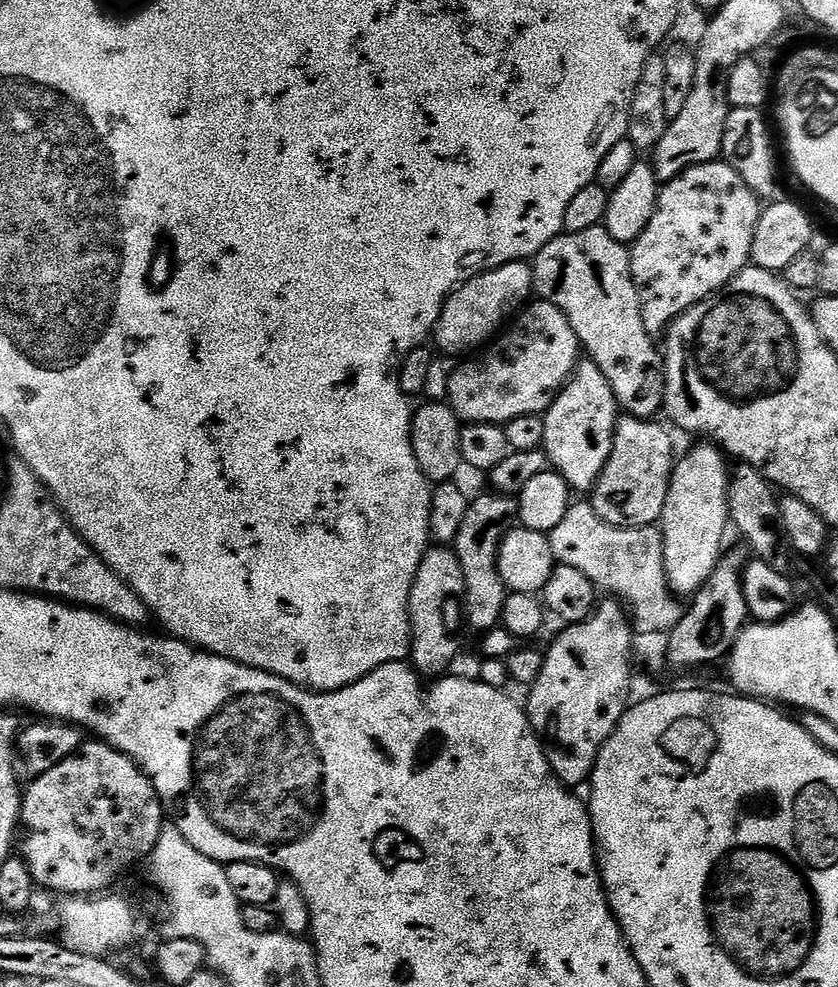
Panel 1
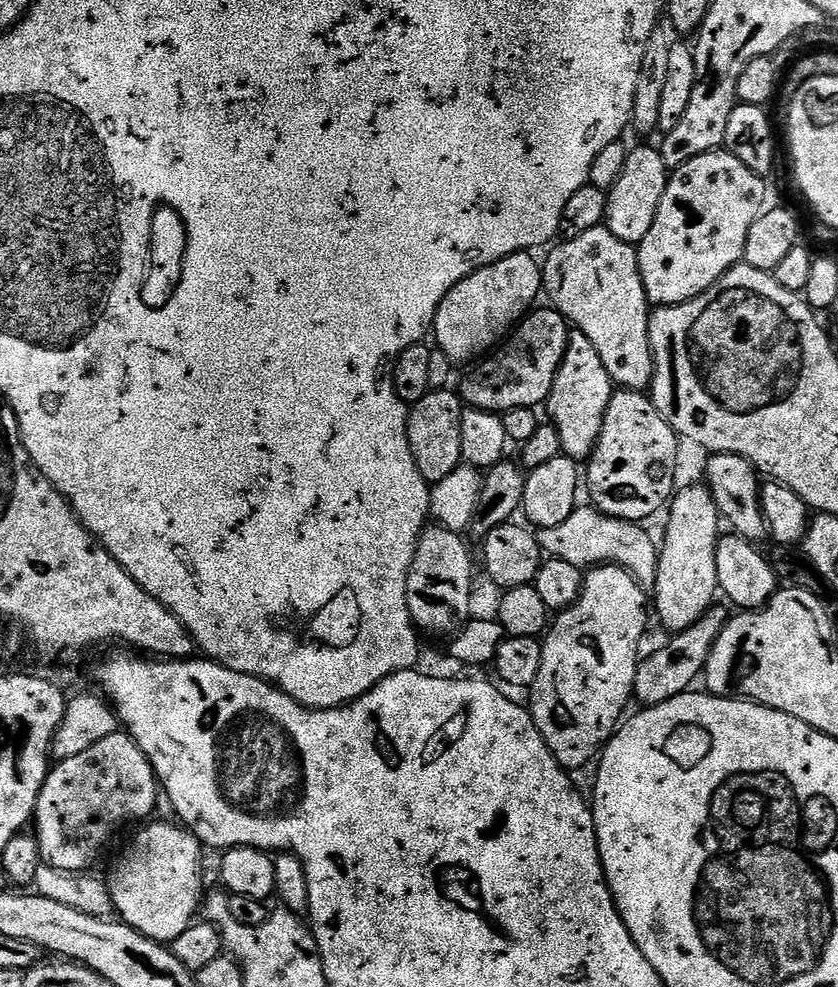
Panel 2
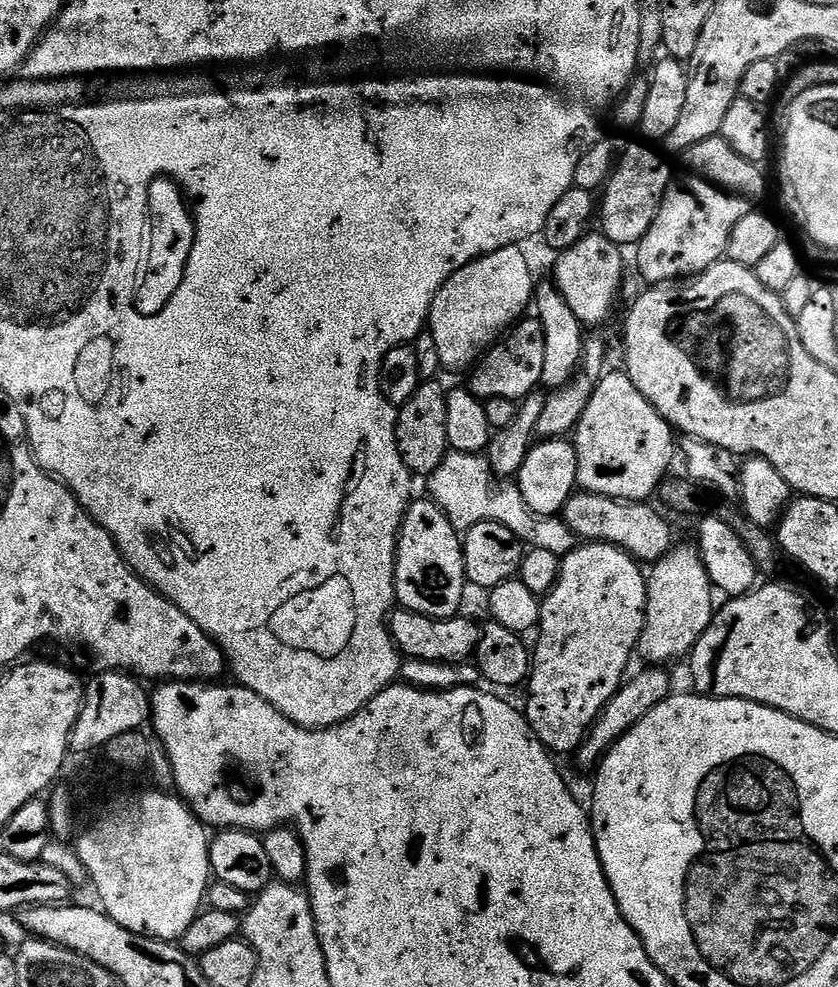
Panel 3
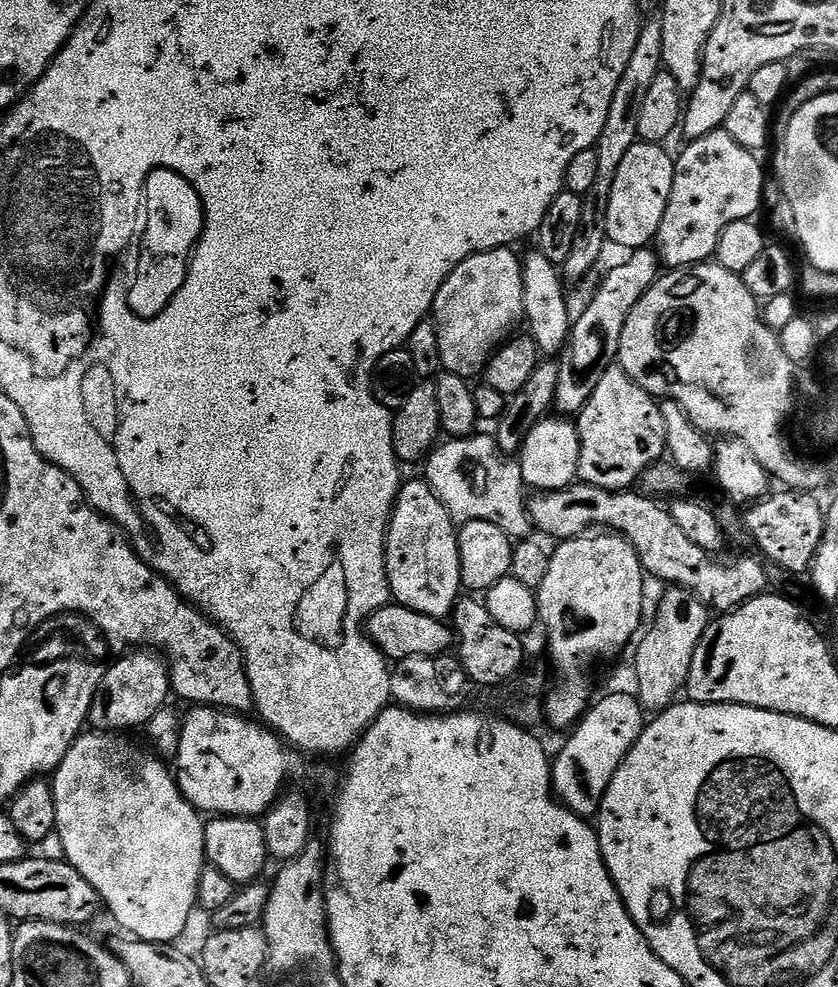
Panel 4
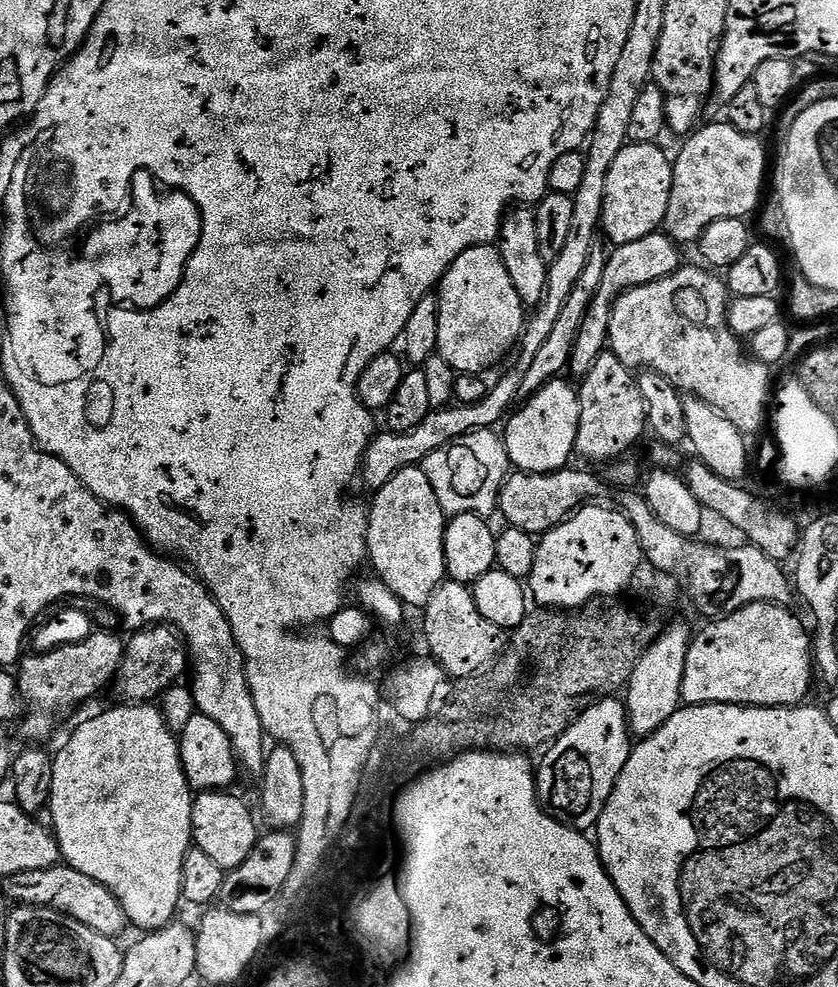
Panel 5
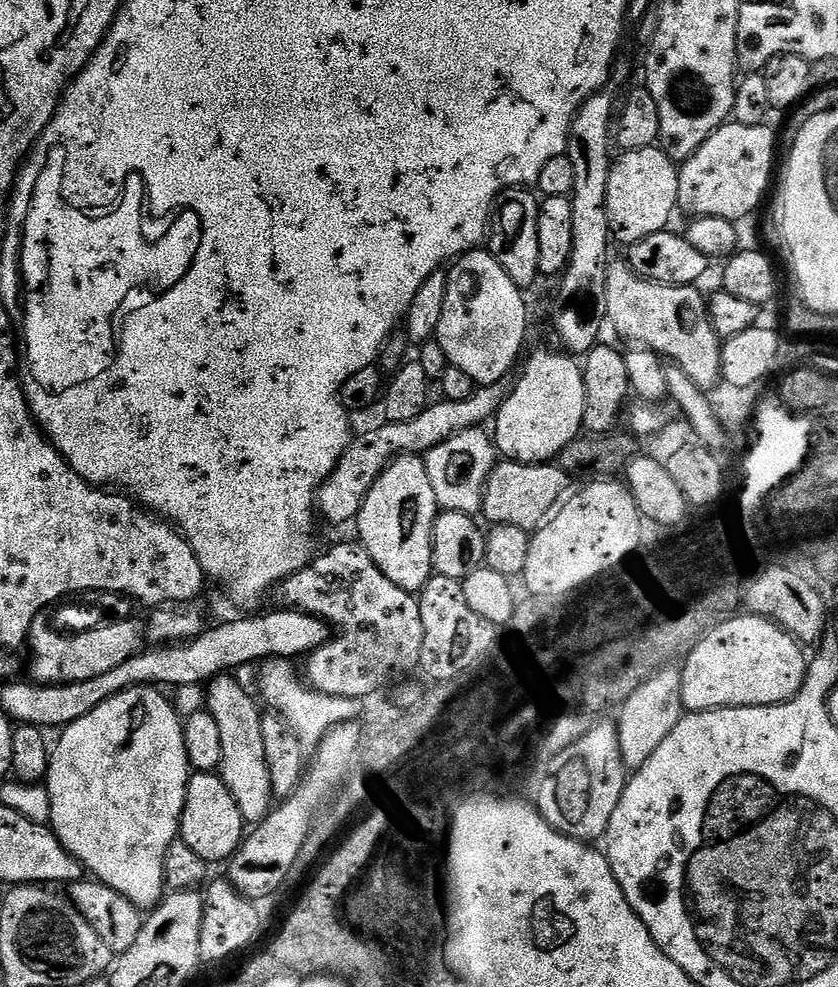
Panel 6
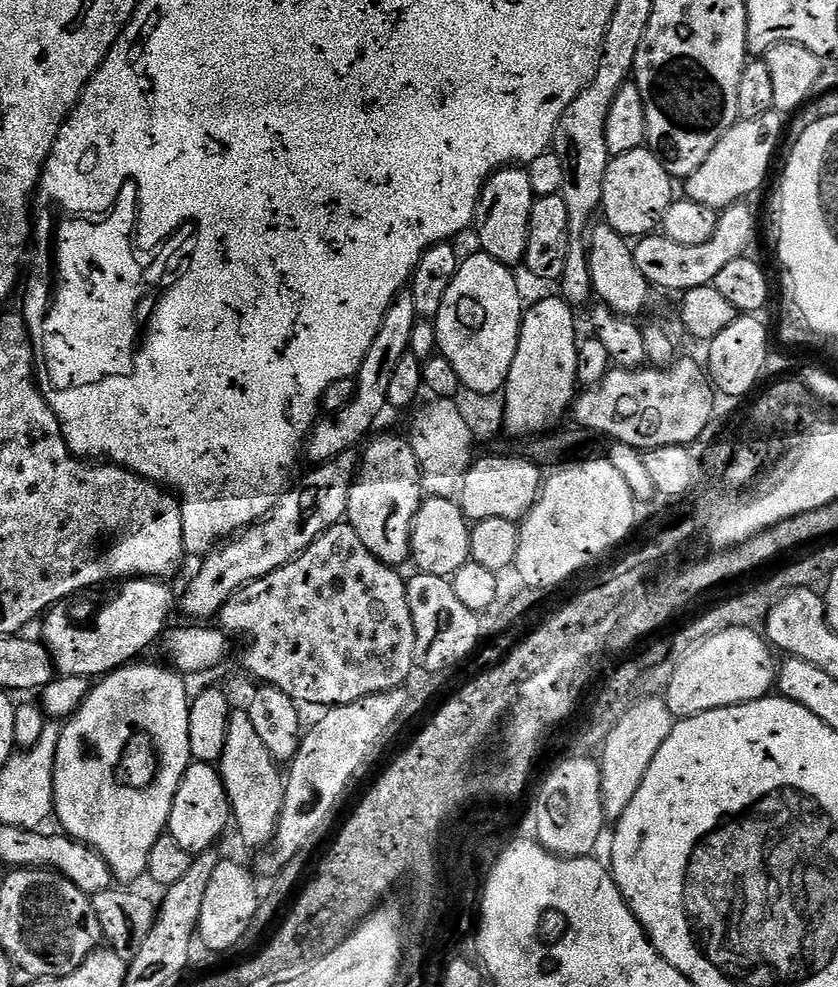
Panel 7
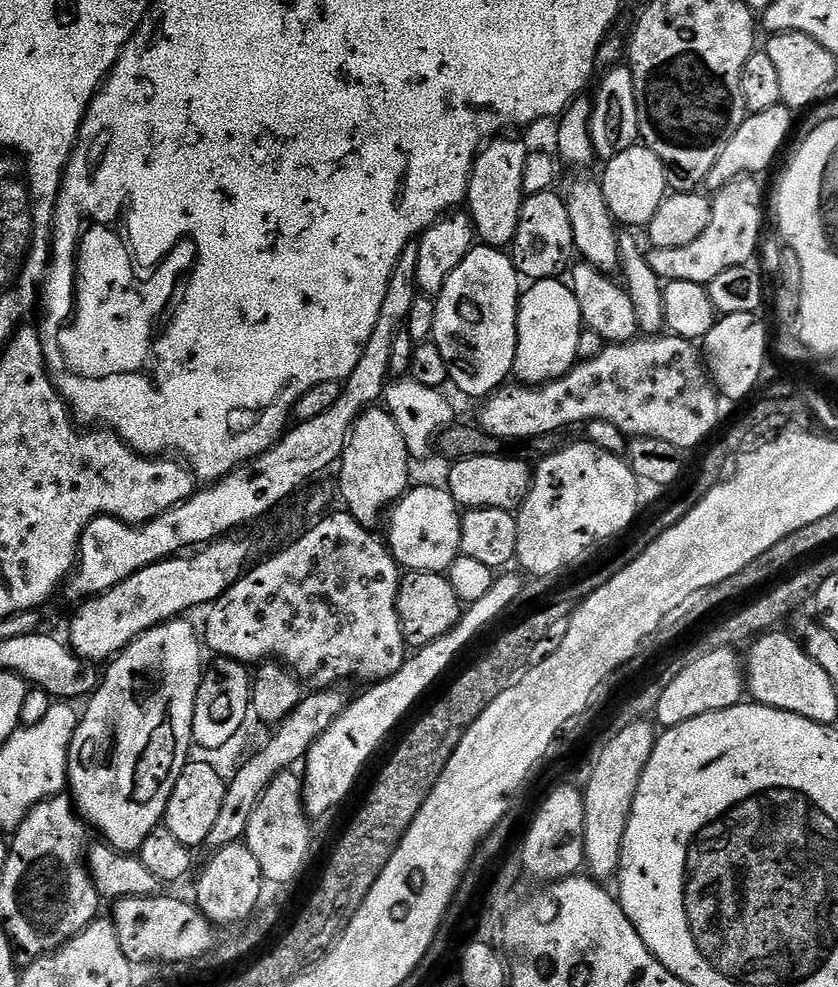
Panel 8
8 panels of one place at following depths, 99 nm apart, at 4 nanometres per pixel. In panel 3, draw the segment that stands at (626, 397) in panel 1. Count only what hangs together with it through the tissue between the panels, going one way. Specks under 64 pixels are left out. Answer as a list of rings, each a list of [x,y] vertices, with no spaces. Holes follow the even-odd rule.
[[[589,234],[581,238],[570,250],[559,253],[556,259],[556,289],[566,298],[566,306],[574,310],[581,324],[600,324],[612,312],[620,287],[624,284],[624,256],[621,245],[603,234]]]

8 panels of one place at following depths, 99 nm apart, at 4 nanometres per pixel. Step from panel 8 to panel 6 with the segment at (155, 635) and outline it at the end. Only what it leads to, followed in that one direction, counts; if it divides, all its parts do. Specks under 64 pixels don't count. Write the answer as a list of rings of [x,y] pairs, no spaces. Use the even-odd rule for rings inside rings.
[[[141,686],[119,692],[114,694],[114,698],[102,702],[102,706],[98,706],[98,710],[90,710],[90,714],[86,714],[86,718],[78,718],[78,722],[68,725],[59,733],[60,741],[54,744],[51,749],[46,777],[50,810],[52,811],[50,827],[60,839],[60,845],[73,858],[79,860],[87,871],[89,868],[92,871],[89,873],[99,880],[101,884],[110,886],[118,894],[130,898],[130,902],[134,902],[137,908],[141,910],[151,909],[159,904],[165,895],[164,863],[166,862],[166,850],[170,850],[170,846],[180,834],[180,815],[186,802],[186,790],[188,789],[188,777],[190,775],[182,716],[176,713],[175,706],[160,692],[163,691],[156,686]]]

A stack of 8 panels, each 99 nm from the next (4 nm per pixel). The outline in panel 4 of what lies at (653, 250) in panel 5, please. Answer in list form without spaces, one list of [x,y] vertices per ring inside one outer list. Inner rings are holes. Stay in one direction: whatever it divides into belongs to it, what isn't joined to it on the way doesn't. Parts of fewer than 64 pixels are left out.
[[[651,247],[635,249],[625,255],[621,264],[616,264],[604,276],[604,281],[596,288],[592,301],[584,308],[581,316],[572,321],[572,329],[568,332],[568,343],[559,353],[558,392],[556,394],[555,411],[561,417],[575,417],[586,406],[590,394],[594,394],[594,386],[600,381],[600,374],[619,357],[620,335],[626,326],[626,318],[634,310],[634,306],[648,293],[648,288],[656,283],[662,272],[660,257]]]

